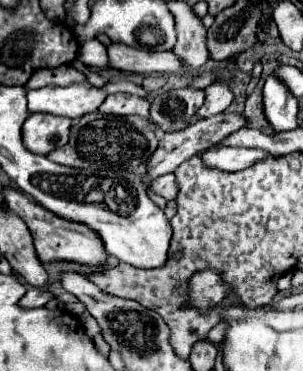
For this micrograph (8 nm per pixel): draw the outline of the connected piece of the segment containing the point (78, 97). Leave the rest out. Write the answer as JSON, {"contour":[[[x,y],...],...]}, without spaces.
{"contour":[[[87,84],[75,86],[45,86],[41,90],[29,90],[29,112],[47,112],[67,118],[81,118],[83,114],[95,112],[107,92]]]}

